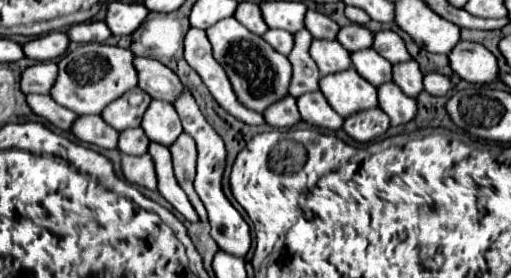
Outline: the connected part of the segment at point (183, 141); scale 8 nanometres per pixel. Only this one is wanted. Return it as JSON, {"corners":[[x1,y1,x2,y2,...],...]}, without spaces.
{"corners":[[180,133,180,137,168,147,172,153,172,163,174,163,174,175,178,185,184,189,186,197,190,199,192,207,196,209,200,221,208,221,206,209,200,201,200,197,196,195,192,181,196,175,196,143,192,141,192,137,188,133]]}

